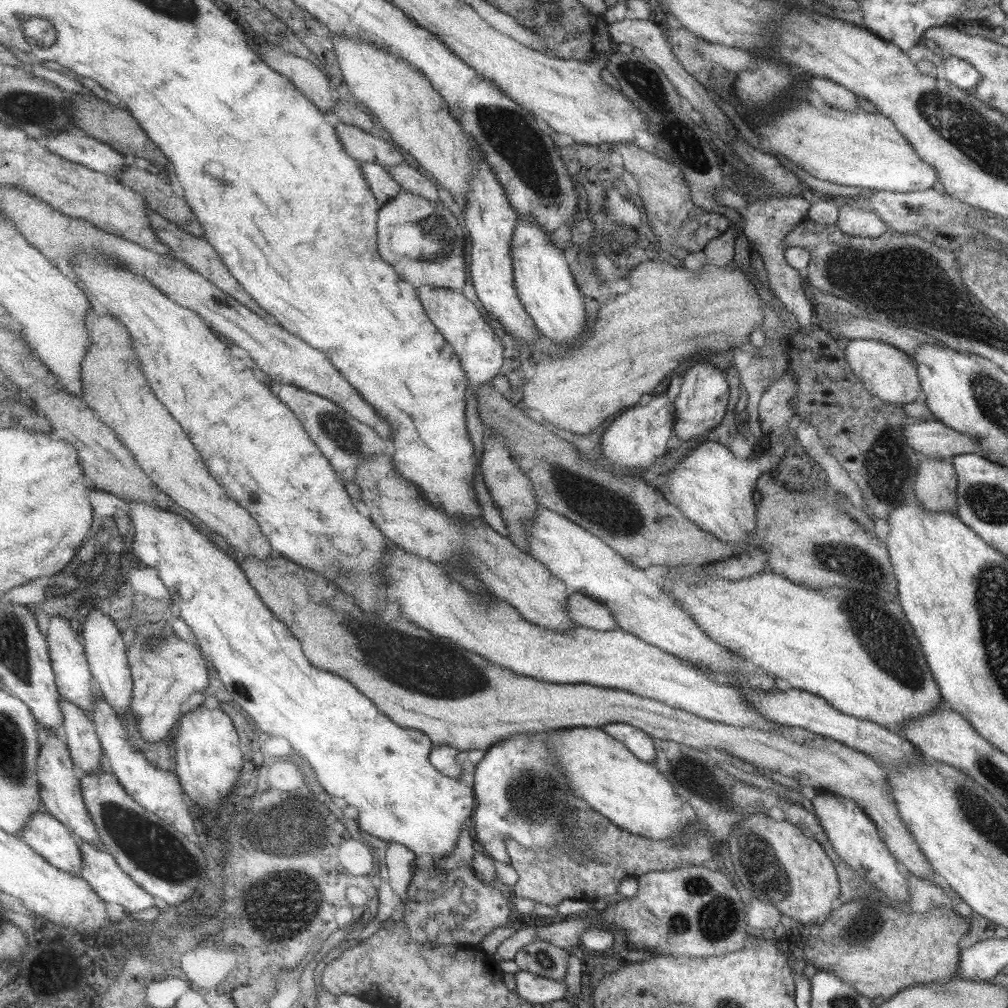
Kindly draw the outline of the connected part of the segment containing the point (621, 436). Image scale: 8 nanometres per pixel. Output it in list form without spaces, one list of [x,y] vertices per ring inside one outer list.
[[[666,393],[653,396],[645,406],[636,405],[625,409],[609,422],[598,443],[602,459],[619,468],[626,468],[631,473],[636,472],[637,468],[651,468],[657,456],[666,454],[673,440],[674,421],[673,403],[667,399]]]

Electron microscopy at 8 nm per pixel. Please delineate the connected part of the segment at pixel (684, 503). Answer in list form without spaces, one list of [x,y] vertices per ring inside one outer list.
[[[793,415],[790,418],[790,434],[771,444],[767,452],[755,456],[753,459],[737,459],[733,457],[727,447],[717,443],[704,441],[689,451],[673,468],[665,468],[661,475],[667,485],[673,505],[695,524],[701,531],[715,537],[723,543],[743,543],[751,537],[755,528],[755,502],[753,494],[756,480],[765,471],[775,470],[778,462],[783,458],[784,448],[791,443],[797,443],[795,428],[801,418]]]

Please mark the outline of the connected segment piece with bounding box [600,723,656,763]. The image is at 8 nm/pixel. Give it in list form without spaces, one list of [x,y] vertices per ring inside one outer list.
[[[611,723],[601,726],[600,729],[622,742],[629,752],[639,760],[651,763],[656,759],[656,748],[652,737],[630,724]]]

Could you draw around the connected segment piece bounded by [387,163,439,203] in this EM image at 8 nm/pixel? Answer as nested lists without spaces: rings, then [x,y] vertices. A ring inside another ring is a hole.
[[[395,164],[387,167],[390,177],[399,186],[410,193],[425,197],[427,200],[439,202],[437,200],[437,188],[435,182],[431,182],[425,175],[405,164]]]

